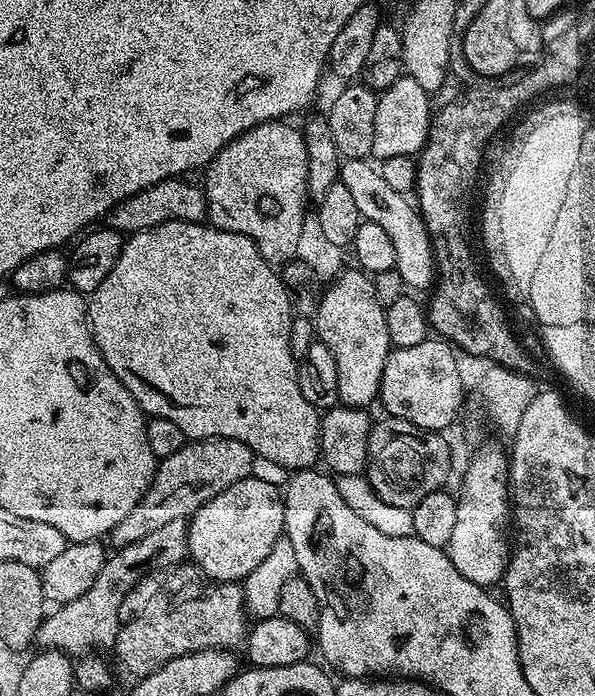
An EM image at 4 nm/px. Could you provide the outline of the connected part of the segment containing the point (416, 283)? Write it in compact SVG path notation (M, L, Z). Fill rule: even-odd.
M344 160L340 165L339 183L350 190L361 217L378 222L378 226L386 230L390 242L394 242L395 269L405 286L409 289L431 289L436 274L436 259L432 257L432 240L415 203L405 193L390 187L382 178L379 167L368 160Z

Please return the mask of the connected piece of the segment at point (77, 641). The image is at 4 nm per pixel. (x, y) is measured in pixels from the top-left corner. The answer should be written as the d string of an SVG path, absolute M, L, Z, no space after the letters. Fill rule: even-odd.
M188 520L169 522L154 534L125 548L117 548L105 559L94 584L81 597L49 611L37 630L35 643L44 650L65 652L73 658L95 653L95 648L111 649L120 629L120 607L138 581L185 563L188 556Z

